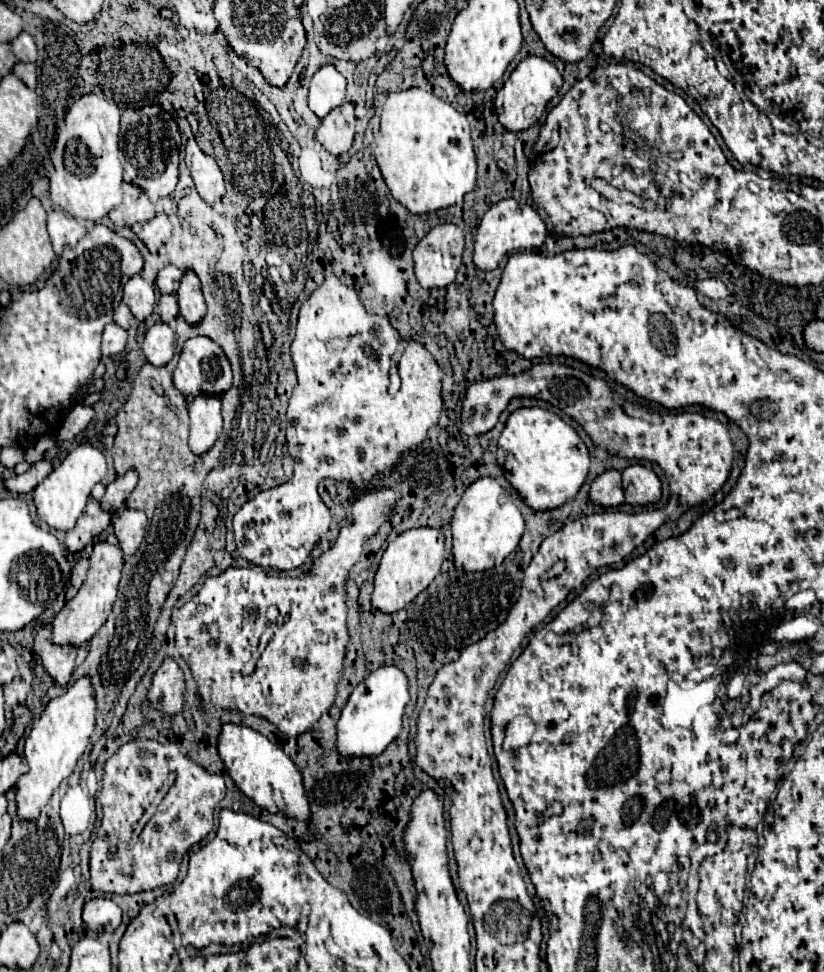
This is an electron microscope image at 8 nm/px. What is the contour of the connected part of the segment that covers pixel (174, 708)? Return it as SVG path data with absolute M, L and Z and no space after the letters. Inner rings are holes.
M165 658L157 668L151 688L147 692L151 708L159 712L181 712L185 704L185 678L183 670L173 658Z

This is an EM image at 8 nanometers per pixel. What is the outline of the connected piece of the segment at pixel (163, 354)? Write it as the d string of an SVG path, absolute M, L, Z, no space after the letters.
M157 322L147 330L141 348L153 366L163 366L173 356L175 340L175 332L165 322Z

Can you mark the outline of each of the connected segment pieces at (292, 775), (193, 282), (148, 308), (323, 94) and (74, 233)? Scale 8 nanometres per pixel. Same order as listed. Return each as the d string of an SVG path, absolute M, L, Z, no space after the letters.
M223 724L221 734L219 734L219 756L229 772L229 776L233 778L233 782L237 784L237 788L249 796L255 804L259 804L261 808L269 810L269 812L277 812L277 804L273 800L273 790L279 790L283 796L283 810L285 814L299 818L299 820L307 820L309 818L309 802L307 802L307 794L305 794L305 786L301 780L301 772L295 766L295 762L273 742L269 742L267 736L263 736L261 732L243 726L243 724Z
M187 270L183 274L181 286L177 290L177 298L179 298L179 314L185 318L187 324L197 324L203 320L207 306L201 294L201 284L199 278L195 276L195 272Z
M133 276L123 288L123 302L129 306L133 316L143 322L155 308L155 288L141 276Z
M333 64L321 66L309 84L309 108L319 118L325 118L333 108L345 102L345 86L343 74Z
M55 210L49 214L47 228L49 228L49 236L51 236L53 250L57 256L61 254L65 244L75 246L81 240L81 236L85 236L85 232L87 232L79 220L75 220L73 216L69 216L61 210Z

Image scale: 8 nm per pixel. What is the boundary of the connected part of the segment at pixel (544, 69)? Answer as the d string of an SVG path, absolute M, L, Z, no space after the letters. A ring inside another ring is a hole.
M529 56L525 60L519 62L519 66L511 72L509 80L503 84L501 90L497 92L494 100L495 111L498 114L498 119L505 130L509 132L521 132L531 128L541 114L545 112L547 102L559 92L563 84L561 74L557 72L557 68L547 62L545 58L537 58L537 56Z

